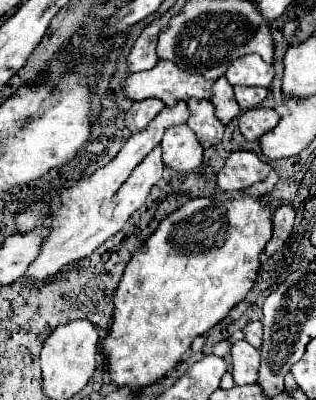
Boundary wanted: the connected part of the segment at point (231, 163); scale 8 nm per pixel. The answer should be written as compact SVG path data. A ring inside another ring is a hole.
M237 151L225 159L223 169L217 173L217 185L221 191L241 191L263 181L269 173L271 165L261 161L257 153Z

